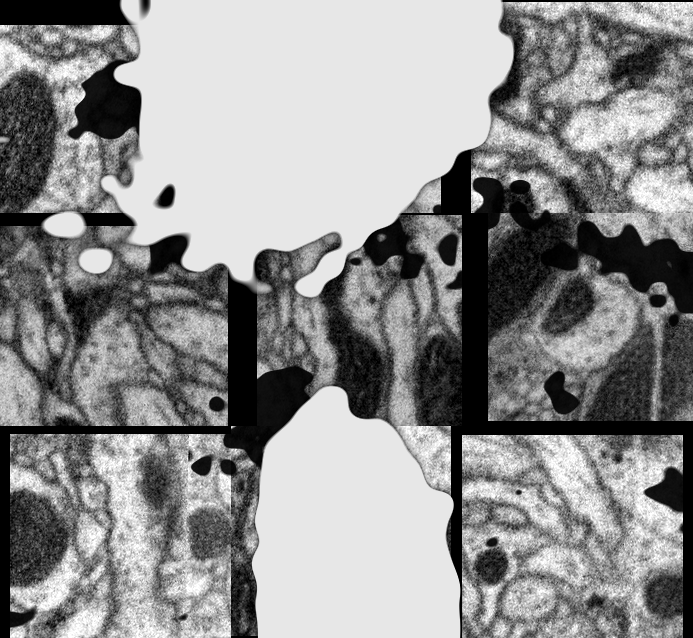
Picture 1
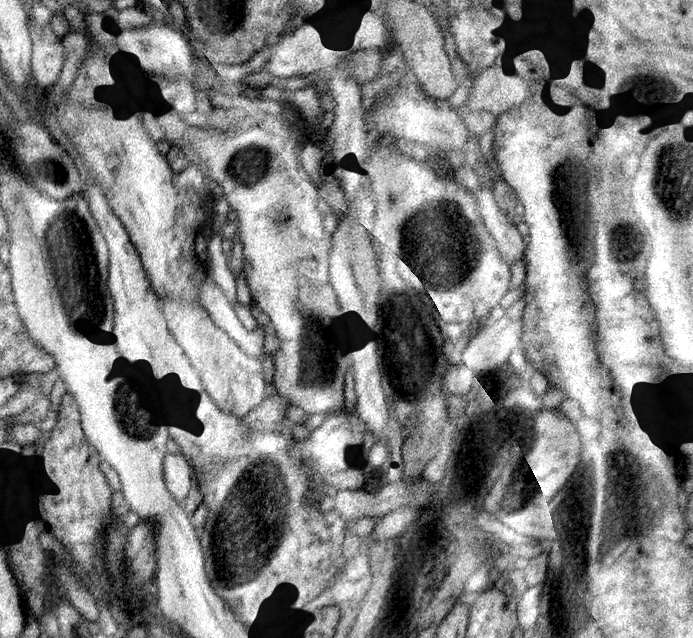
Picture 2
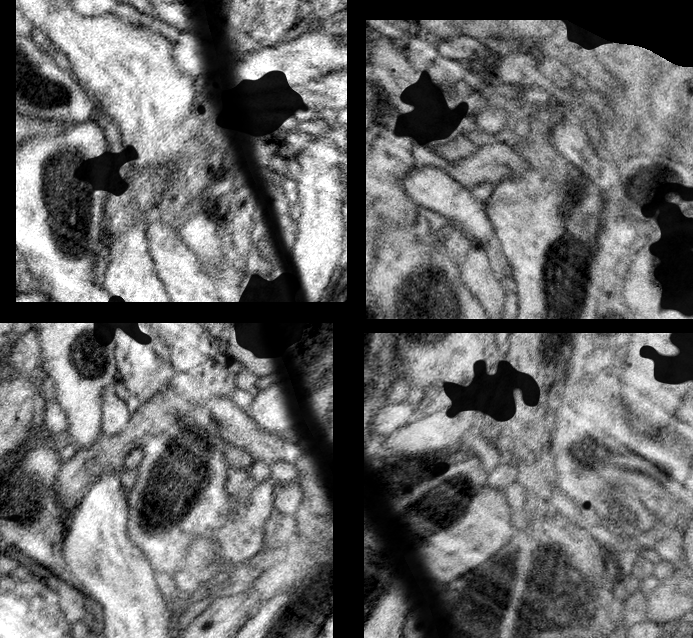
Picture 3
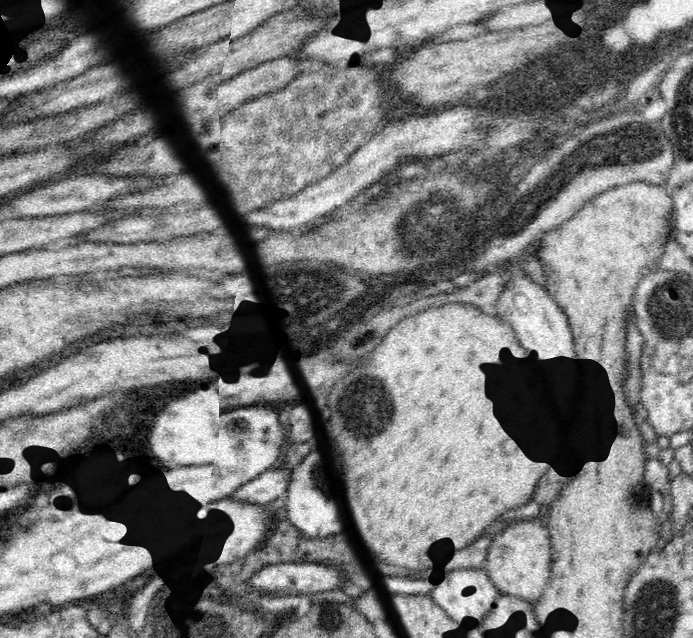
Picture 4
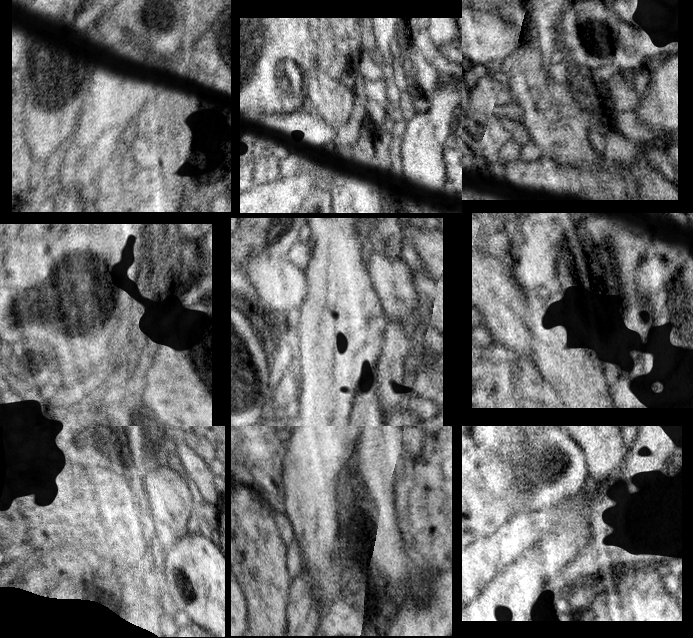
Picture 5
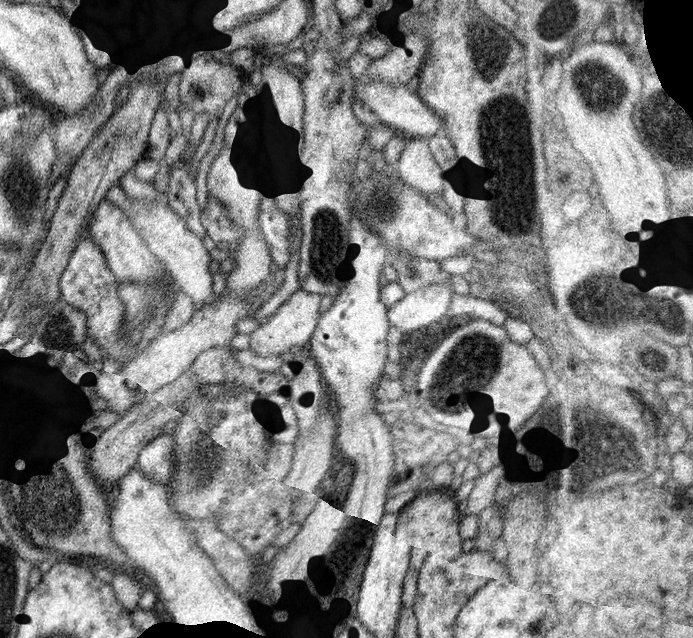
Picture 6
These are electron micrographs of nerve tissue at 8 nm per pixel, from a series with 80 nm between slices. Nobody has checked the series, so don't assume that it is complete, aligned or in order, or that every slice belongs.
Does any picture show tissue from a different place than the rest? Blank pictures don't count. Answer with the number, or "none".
4

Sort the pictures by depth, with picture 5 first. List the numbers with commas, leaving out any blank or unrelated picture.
5, 6, 3, 2, 1

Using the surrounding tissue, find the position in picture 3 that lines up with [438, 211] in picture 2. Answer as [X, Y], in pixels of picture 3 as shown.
[431, 268]

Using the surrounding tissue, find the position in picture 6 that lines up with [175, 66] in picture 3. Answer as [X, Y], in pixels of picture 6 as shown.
[88, 53]

